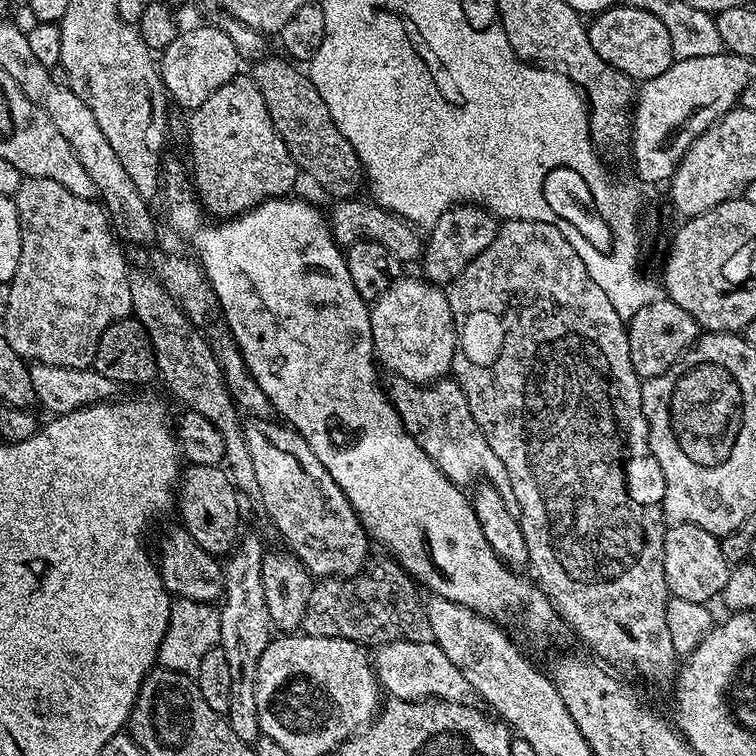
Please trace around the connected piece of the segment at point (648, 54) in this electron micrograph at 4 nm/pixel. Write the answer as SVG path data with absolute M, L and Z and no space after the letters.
M613 6L595 17L593 24L587 25L590 46L594 46L594 54L602 58L610 66L622 70L633 82L643 82L657 78L671 64L674 57L670 46L670 30L662 26L662 22L650 10L642 10L625 6Z

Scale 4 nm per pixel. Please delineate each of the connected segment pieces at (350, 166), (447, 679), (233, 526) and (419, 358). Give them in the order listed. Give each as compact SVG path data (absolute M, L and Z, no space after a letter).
M265 55L251 65L250 75L254 83L262 90L262 98L266 98L266 110L270 114L270 122L274 122L274 130L286 142L286 150L290 150L290 158L294 158L297 169L304 172L320 188L325 188L337 201L351 200L357 195L360 183L365 183L364 167L360 164L354 146L338 130L338 126L330 118L330 110L326 102L322 102L322 94L313 86L303 71L300 72L293 61L283 55Z
M395 640L381 644L374 652L376 679L385 693L397 700L455 700L464 702L469 699L470 689L466 678L442 654L435 642L406 642Z
M193 464L183 469L178 481L178 508L184 528L211 556L224 558L236 547L241 535L240 503L235 486L217 465Z
M401 278L375 300L369 316L375 357L395 377L427 384L443 379L451 371L458 352L456 326L448 295L439 285L422 278Z

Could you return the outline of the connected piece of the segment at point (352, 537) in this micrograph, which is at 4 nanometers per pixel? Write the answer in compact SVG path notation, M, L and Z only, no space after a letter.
M252 418L244 424L244 437L248 439L250 462L254 462L254 474L258 474L258 500L264 503L274 527L280 531L293 556L297 556L307 572L316 578L347 578L356 575L369 563L370 537L364 531L356 511L350 506L346 494L330 478L328 468L318 462L314 450L304 437L287 423L274 424L269 418Z

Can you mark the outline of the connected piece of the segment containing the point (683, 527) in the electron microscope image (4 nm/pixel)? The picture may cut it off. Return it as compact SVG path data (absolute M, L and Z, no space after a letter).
M672 524L665 534L665 570L668 591L672 596L707 605L728 587L730 566L722 558L718 537L693 524Z

